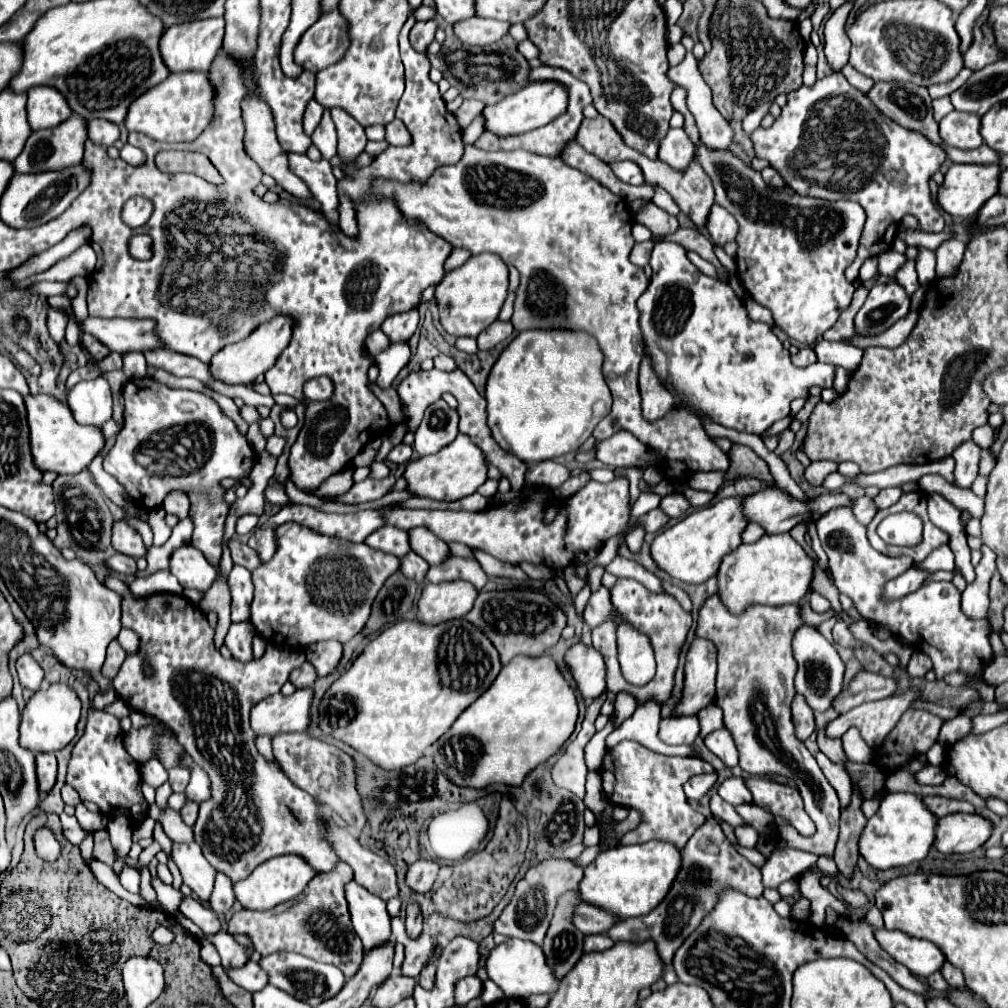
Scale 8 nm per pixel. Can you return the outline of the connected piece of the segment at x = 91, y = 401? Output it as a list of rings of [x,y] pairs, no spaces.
[[[102,377],[82,381],[68,393],[68,405],[78,423],[102,427],[112,417],[110,387]]]

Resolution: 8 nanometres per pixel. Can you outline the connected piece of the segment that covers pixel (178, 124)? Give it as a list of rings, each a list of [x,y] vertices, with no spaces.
[[[170,73],[166,77],[166,83],[158,83],[158,87],[152,87],[134,99],[124,125],[130,133],[144,133],[154,141],[194,141],[212,119],[212,99],[214,89],[210,87],[206,73]]]

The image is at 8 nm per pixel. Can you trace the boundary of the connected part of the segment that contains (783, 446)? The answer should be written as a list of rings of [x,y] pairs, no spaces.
[[[788,427],[788,429],[784,429],[784,431],[780,433],[780,445],[776,447],[776,455],[782,455],[784,451],[788,451],[788,449],[792,447],[792,441],[794,441],[794,433],[792,433],[790,427]]]

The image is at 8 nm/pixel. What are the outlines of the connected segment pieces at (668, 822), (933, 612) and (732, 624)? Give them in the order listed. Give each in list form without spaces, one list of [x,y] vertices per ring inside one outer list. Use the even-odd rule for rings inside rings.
[[[620,741],[616,749],[608,749],[600,775],[602,787],[608,799],[616,805],[632,807],[642,813],[642,823],[623,836],[621,845],[646,843],[650,839],[670,841],[682,849],[692,833],[706,821],[702,813],[696,813],[682,791],[682,785],[698,773],[710,773],[714,767],[698,757],[666,757],[642,747],[636,741]]]
[[[836,507],[834,511],[822,515],[816,521],[820,543],[828,555],[828,563],[834,575],[834,583],[840,593],[846,593],[856,609],[870,623],[884,623],[896,637],[904,639],[910,645],[920,647],[934,661],[936,679],[944,679],[948,673],[964,673],[964,675],[982,675],[988,663],[994,657],[990,645],[992,623],[988,617],[970,619],[960,611],[960,597],[950,597],[958,593],[958,589],[950,581],[934,581],[912,595],[906,595],[898,601],[884,603],[880,593],[884,583],[912,567],[910,557],[886,557],[878,553],[866,539],[866,527],[860,525],[852,511],[846,507]]]
[[[712,595],[704,607],[700,609],[698,617],[698,629],[696,635],[710,639],[718,649],[718,677],[716,677],[716,705],[724,711],[724,725],[732,733],[736,749],[740,753],[740,767],[742,771],[750,775],[776,775],[776,773],[792,773],[802,797],[804,797],[804,809],[816,823],[816,833],[812,837],[804,837],[780,817],[774,818],[775,831],[772,839],[778,847],[792,847],[810,851],[814,855],[834,857],[834,847],[838,843],[838,817],[840,817],[840,801],[834,791],[834,787],[824,777],[822,769],[818,767],[812,753],[804,747],[804,743],[794,733],[794,723],[790,715],[790,703],[794,697],[794,671],[796,661],[792,657],[792,635],[802,625],[802,619],[798,615],[798,605],[782,605],[782,607],[766,607],[766,605],[754,605],[740,617],[734,617],[726,611],[726,607],[720,603],[718,595]]]

